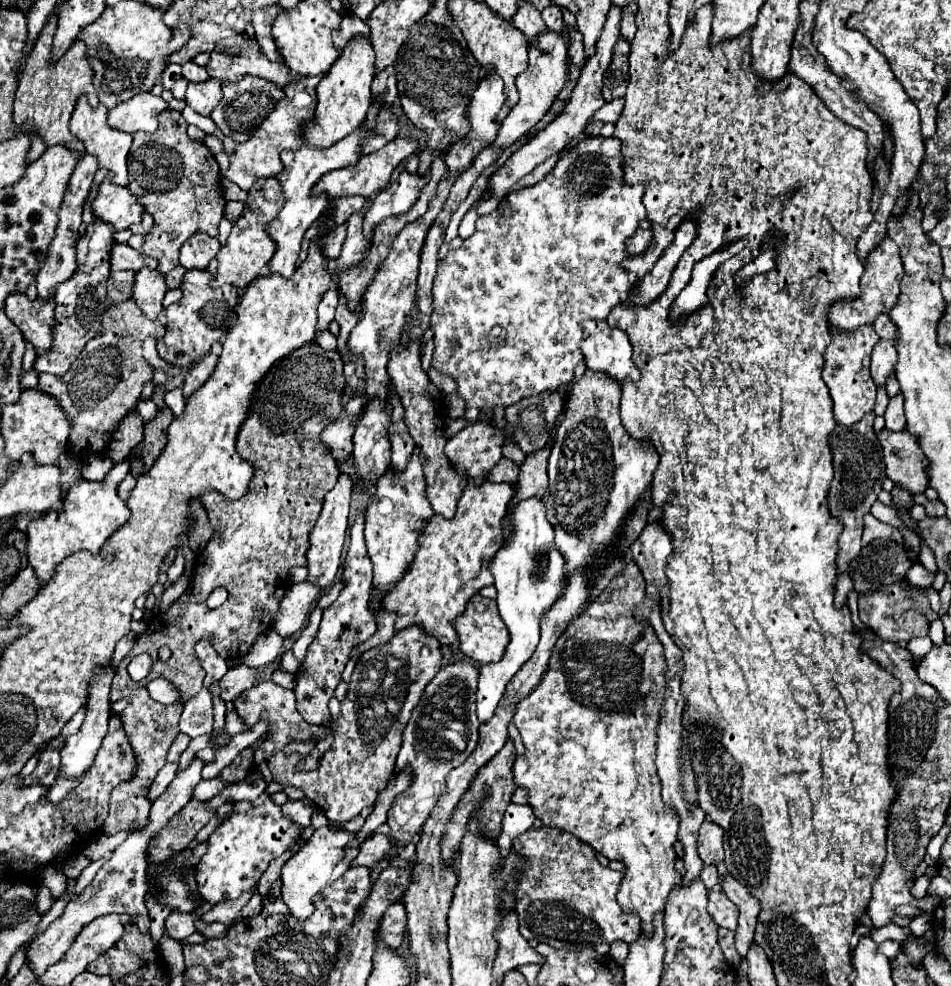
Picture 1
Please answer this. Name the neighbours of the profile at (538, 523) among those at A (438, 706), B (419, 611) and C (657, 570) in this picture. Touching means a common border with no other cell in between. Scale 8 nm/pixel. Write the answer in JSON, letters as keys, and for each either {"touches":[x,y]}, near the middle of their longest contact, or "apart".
{"A":{"touches":[475,696]},"B":{"touches":[499,547]},"C":"apart"}

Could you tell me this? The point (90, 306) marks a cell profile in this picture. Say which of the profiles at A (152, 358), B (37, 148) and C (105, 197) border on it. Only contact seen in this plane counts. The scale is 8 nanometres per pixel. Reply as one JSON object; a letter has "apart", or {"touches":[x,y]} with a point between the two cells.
{"A":"apart","B":"apart","C":{"touches":[106,222]}}

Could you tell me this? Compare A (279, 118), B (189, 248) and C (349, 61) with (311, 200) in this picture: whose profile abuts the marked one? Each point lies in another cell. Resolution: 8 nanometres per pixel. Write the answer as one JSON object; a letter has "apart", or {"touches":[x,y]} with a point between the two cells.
{"A":{"touches":[281,159]},"B":"apart","C":{"touches":[344,136]}}

